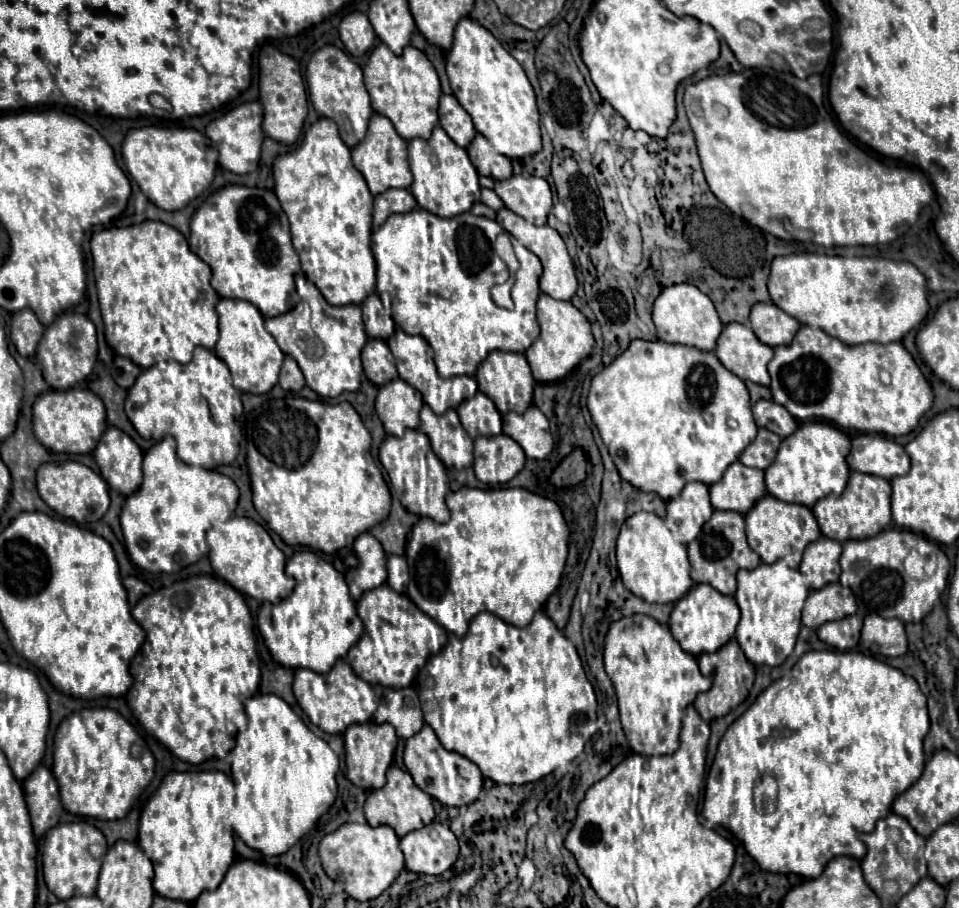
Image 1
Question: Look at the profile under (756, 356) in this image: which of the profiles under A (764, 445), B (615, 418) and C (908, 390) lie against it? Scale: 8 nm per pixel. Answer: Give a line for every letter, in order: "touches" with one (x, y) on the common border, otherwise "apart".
A: apart
B: touches (727, 368)
C: touches (767, 367)

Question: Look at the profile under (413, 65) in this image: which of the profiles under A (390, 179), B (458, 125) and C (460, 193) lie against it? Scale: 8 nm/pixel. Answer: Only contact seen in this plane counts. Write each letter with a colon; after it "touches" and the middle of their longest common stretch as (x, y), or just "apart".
A: touches (392, 125)
B: touches (438, 108)
C: touches (424, 138)

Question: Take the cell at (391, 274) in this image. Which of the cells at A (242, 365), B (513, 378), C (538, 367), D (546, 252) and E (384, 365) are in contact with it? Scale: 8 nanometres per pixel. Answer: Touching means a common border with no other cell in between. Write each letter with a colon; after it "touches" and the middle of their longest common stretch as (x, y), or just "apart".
A: apart
B: touches (496, 350)
C: touches (537, 322)
D: touches (536, 255)
E: apart

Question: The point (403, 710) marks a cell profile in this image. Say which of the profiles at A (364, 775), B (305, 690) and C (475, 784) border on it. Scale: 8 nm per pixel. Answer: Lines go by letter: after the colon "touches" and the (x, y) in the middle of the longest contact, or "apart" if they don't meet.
A: touches (389, 724)
B: touches (375, 702)
C: touches (415, 733)

